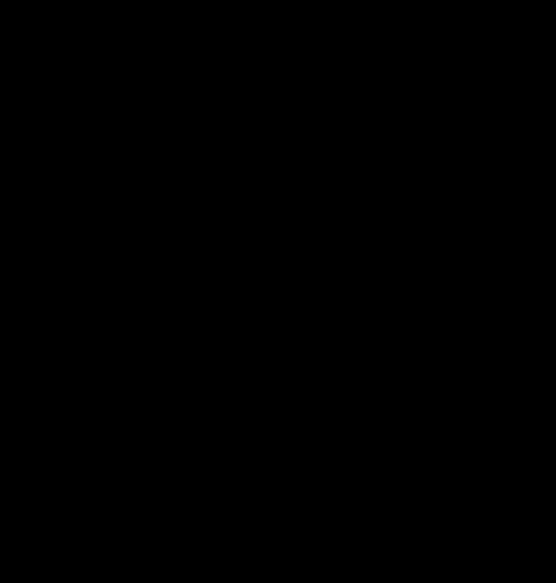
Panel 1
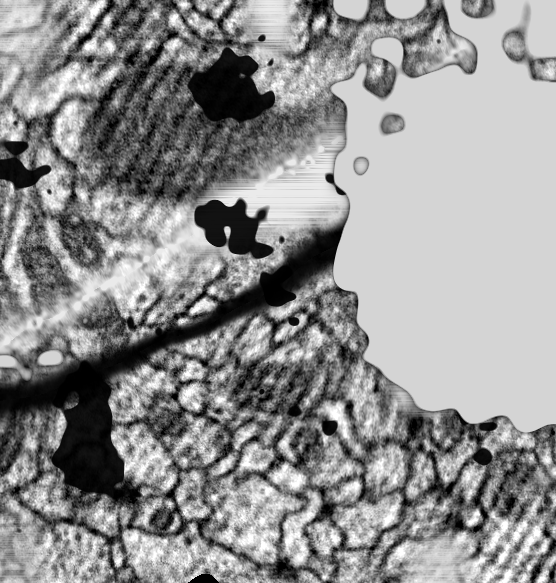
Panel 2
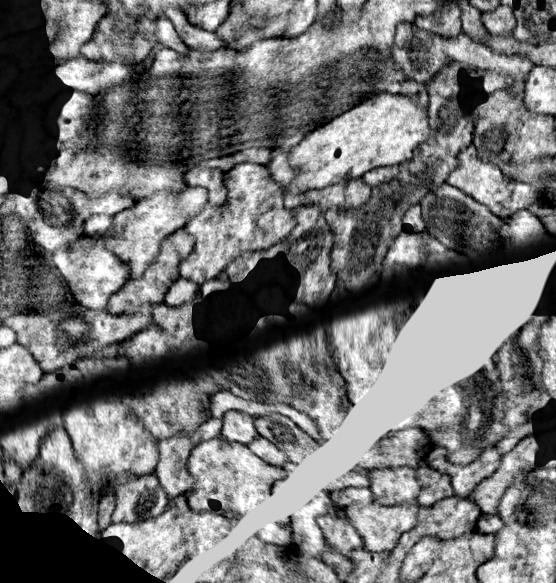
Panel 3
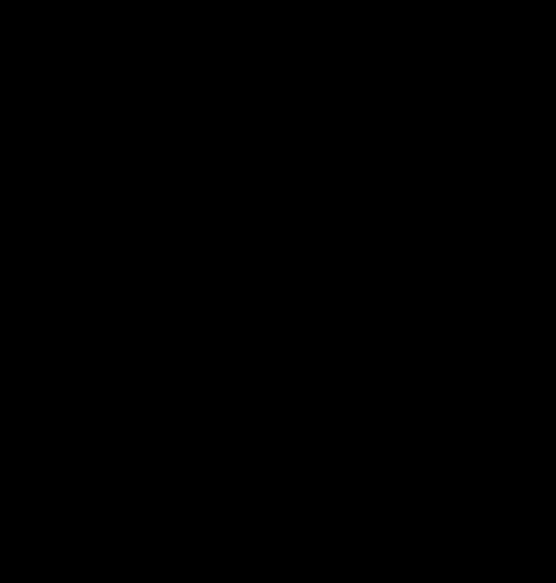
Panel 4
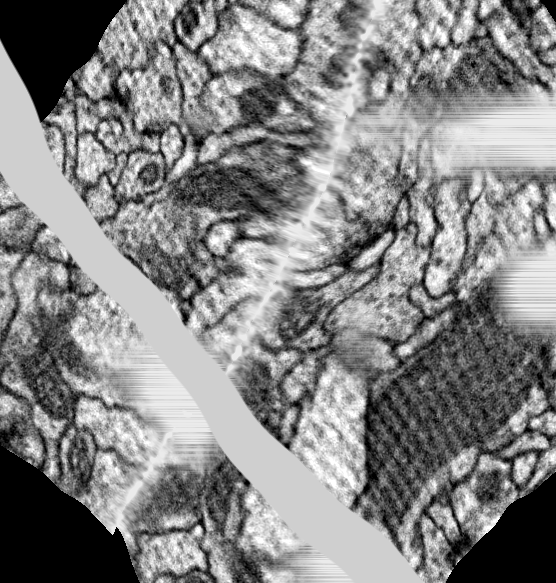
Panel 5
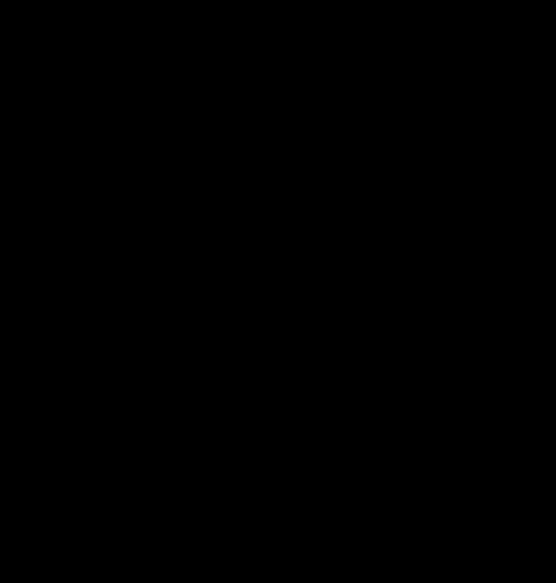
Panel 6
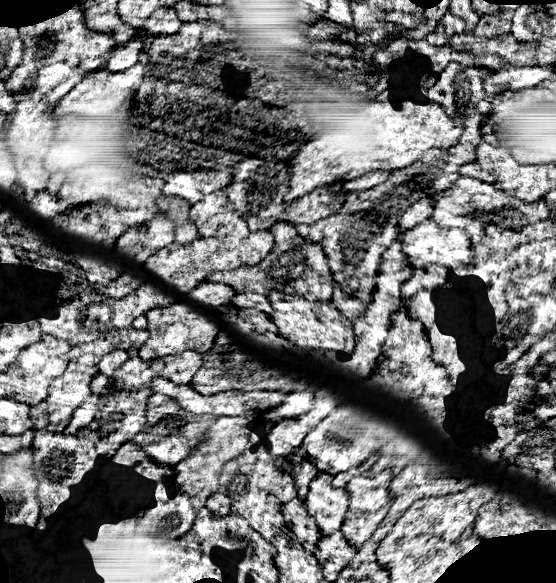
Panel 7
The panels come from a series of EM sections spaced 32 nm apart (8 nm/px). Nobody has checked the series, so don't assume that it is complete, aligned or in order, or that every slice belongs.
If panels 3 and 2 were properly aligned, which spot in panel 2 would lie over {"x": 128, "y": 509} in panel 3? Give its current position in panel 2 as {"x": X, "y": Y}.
{"x": 146, "y": 519}

